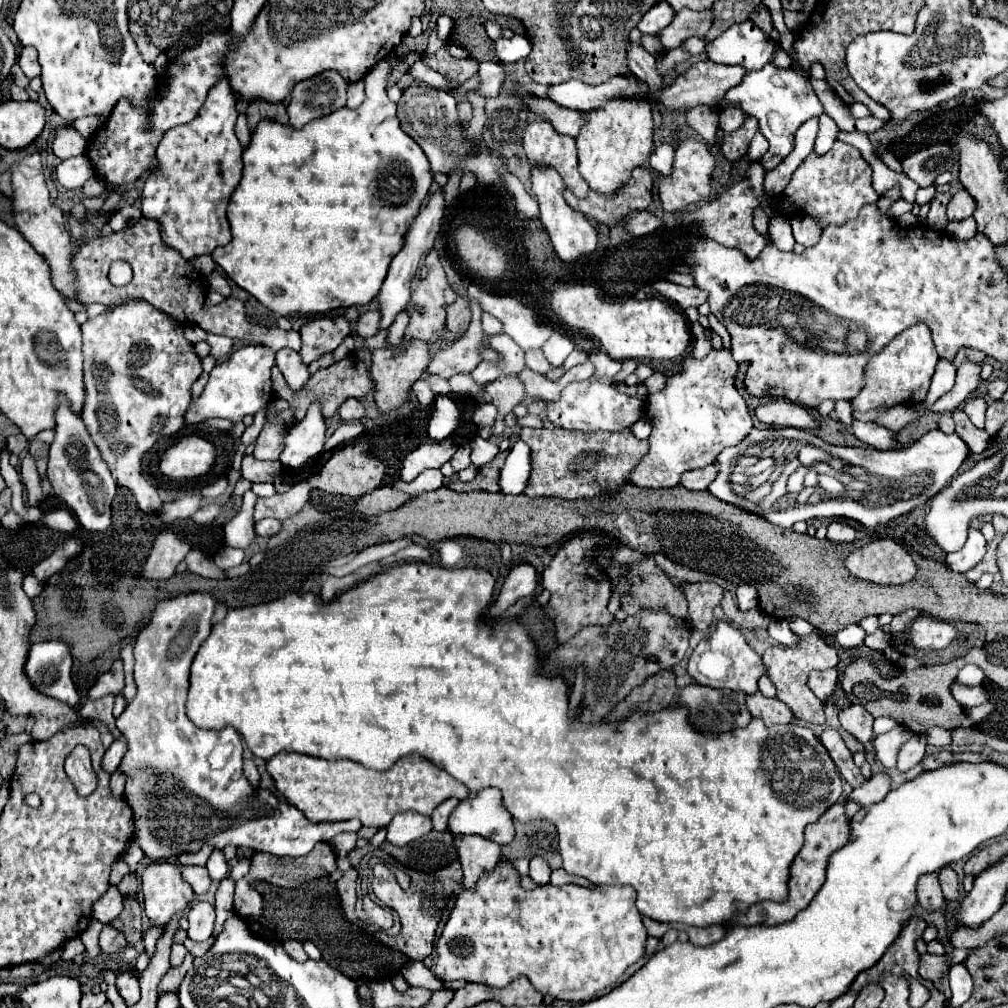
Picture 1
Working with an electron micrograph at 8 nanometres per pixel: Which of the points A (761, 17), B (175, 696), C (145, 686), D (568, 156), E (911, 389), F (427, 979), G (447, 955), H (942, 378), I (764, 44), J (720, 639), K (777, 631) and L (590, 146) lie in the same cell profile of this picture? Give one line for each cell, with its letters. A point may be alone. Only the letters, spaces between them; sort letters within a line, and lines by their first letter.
A
B C
D
E
F
G
H
I
J
K
L

